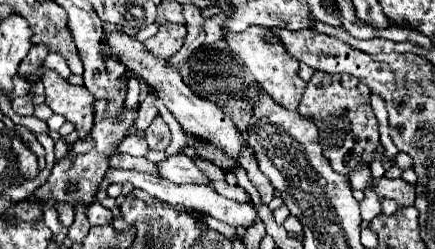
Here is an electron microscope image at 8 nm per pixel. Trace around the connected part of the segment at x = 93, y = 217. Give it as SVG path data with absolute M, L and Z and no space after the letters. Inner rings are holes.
M98 202L90 204L86 210L86 216L90 220L92 226L104 226L104 224L112 224L112 212L106 210L104 206L100 206Z

